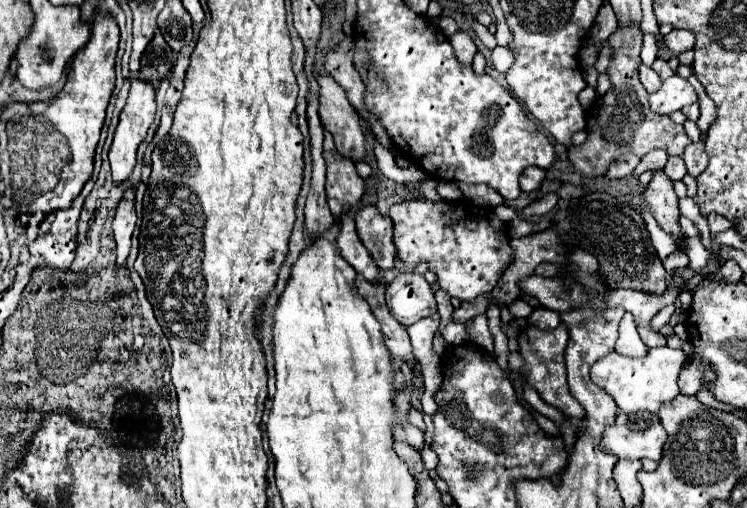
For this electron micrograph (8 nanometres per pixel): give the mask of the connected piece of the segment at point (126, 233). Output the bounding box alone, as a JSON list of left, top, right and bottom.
[112,188,136,264]

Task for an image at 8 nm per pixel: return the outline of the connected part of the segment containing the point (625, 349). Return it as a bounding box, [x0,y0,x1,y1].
[620,314,648,356]

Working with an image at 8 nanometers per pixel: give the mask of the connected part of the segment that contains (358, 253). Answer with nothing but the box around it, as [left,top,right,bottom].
[336,212,382,282]

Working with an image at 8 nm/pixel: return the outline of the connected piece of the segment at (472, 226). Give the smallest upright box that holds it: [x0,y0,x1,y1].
[390,198,512,302]

